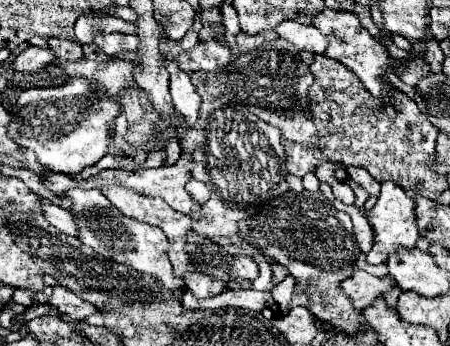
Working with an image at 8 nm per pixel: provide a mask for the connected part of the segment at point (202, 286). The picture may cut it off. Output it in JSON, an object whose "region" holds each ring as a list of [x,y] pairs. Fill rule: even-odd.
{"region":[[[185,273],[183,281],[185,281],[185,287],[187,287],[197,299],[215,297],[217,293],[223,291],[223,283],[221,283],[221,281],[211,281],[211,277],[201,275],[201,273]]]}

